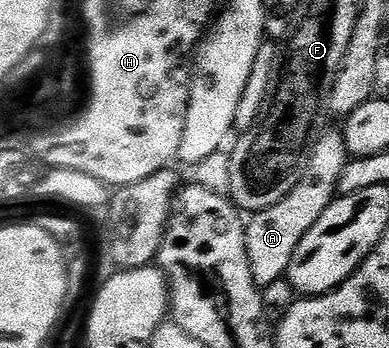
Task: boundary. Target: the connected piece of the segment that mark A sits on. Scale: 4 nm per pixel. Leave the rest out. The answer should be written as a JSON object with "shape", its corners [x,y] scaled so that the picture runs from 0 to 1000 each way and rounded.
{"shape":[[[838,385],[825,391],[799,443],[794,486],[779,500],[779,511],[763,526],[758,546],[748,546],[748,557],[738,557],[725,575],[707,580],[707,592],[686,592],[686,603],[648,612],[638,624],[630,649],[635,730],[645,753],[645,787],[656,799],[661,819],[694,816],[725,802],[740,784],[748,764],[748,741],[758,730],[769,695],[779,695],[779,672],[789,672],[789,661],[799,661],[799,649],[810,649],[810,638],[820,638],[830,603],[841,603],[841,592],[851,592],[851,580],[866,572],[877,534],[877,503],[900,457],[884,388],[866,385],[866,391],[853,391],[853,385]]]}

